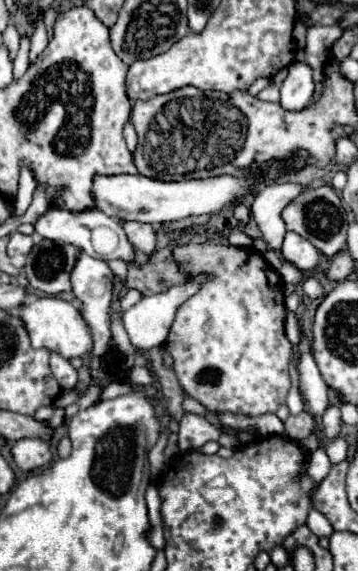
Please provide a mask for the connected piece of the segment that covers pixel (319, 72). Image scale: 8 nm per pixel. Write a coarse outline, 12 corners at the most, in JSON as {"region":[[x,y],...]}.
{"region":[[307,17],[305,61],[315,71],[315,97],[321,95],[323,65],[341,27],[311,25]]}

